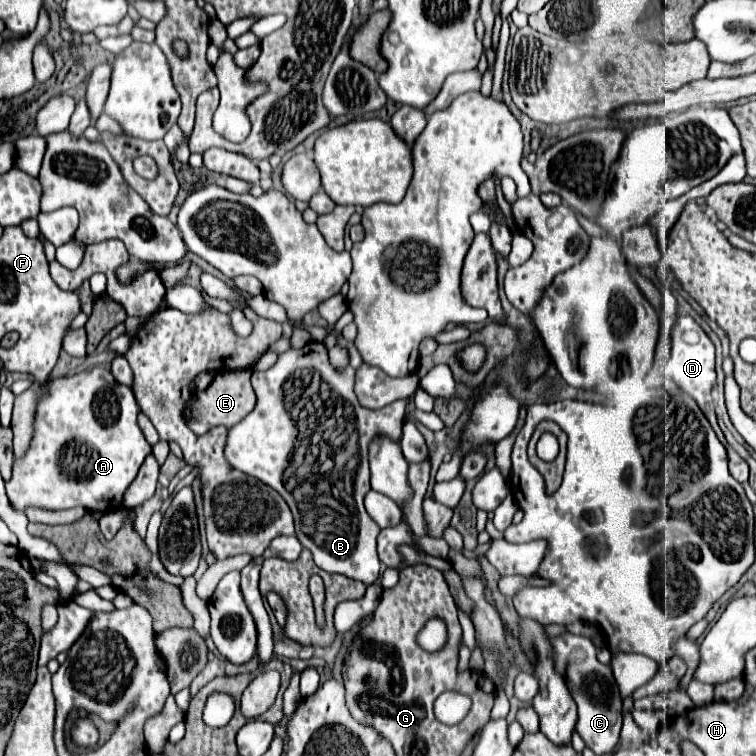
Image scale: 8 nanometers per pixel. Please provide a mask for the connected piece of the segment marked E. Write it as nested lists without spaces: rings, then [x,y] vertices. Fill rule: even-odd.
[[[244,368],[244,370],[222,370],[222,372],[218,372],[214,382],[204,392],[198,392],[194,396],[194,400],[190,402],[190,406],[186,408],[186,424],[188,424],[188,428],[196,436],[202,436],[214,426],[232,428],[246,414],[250,414],[254,404],[256,404],[256,396],[254,396],[254,390],[252,390],[252,384],[250,384],[250,376],[252,376],[250,368],[248,370]]]

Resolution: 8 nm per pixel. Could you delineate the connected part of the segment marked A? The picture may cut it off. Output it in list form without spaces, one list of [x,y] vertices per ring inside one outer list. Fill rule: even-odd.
[[[92,368],[72,376],[50,378],[46,386],[46,394],[42,394],[36,404],[34,436],[30,440],[30,448],[22,458],[14,460],[12,478],[6,482],[10,504],[22,512],[30,506],[46,510],[76,506],[84,506],[90,512],[112,510],[122,502],[126,488],[136,478],[144,458],[152,452],[152,446],[146,442],[136,420],[140,408],[134,392],[122,384],[116,384],[112,372],[106,368]]]

